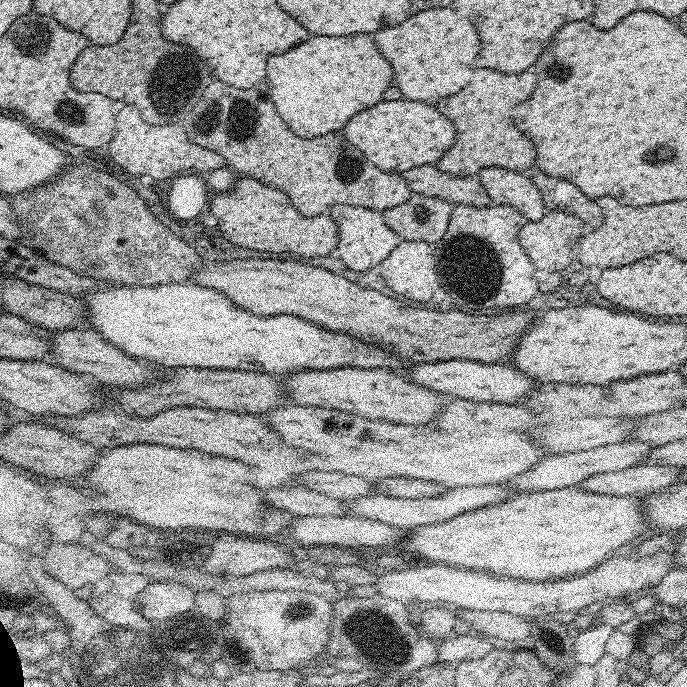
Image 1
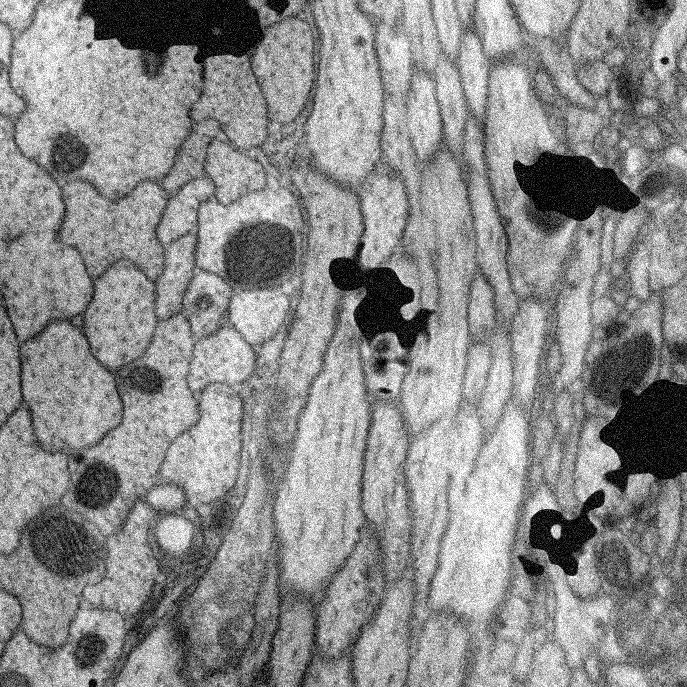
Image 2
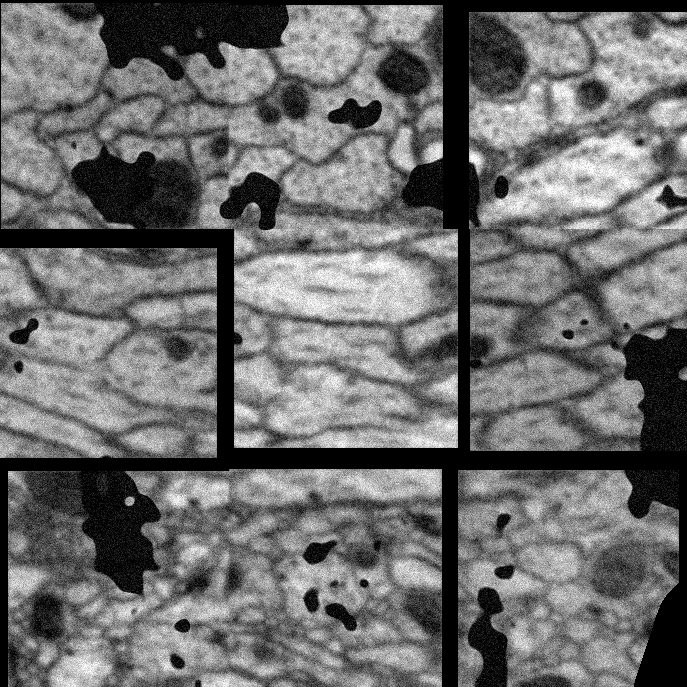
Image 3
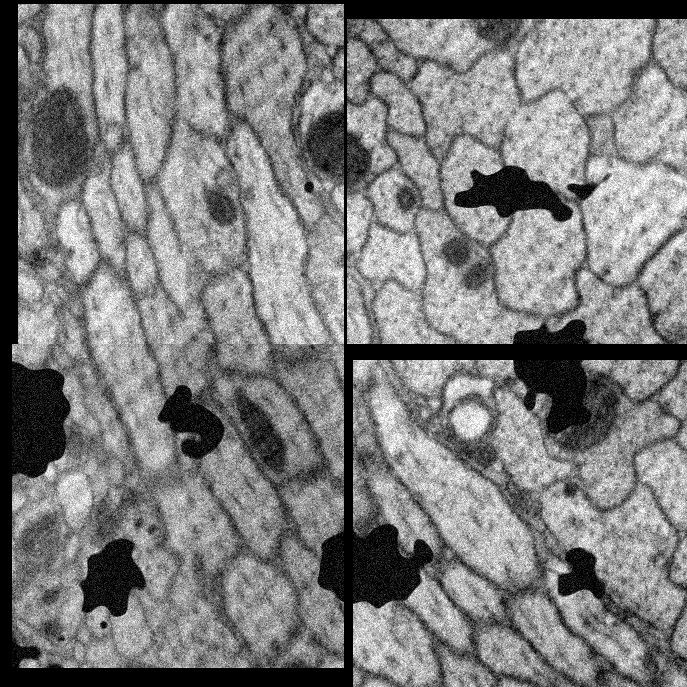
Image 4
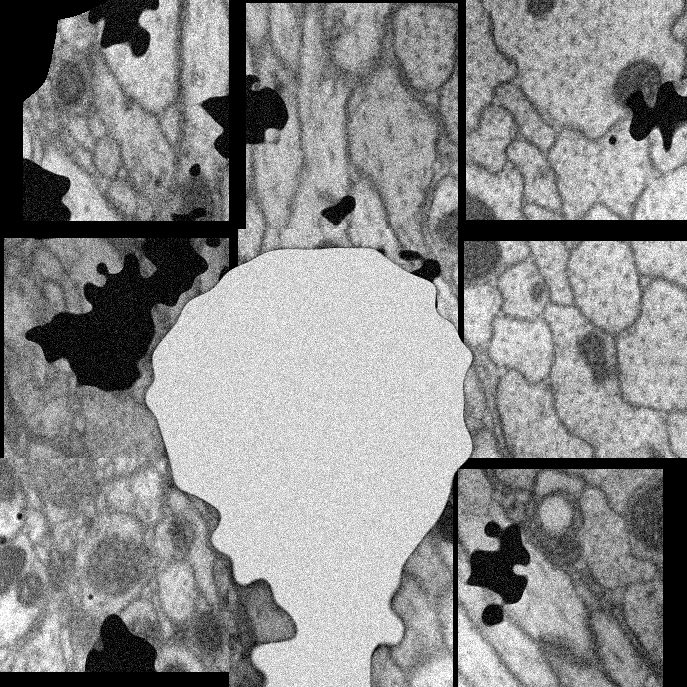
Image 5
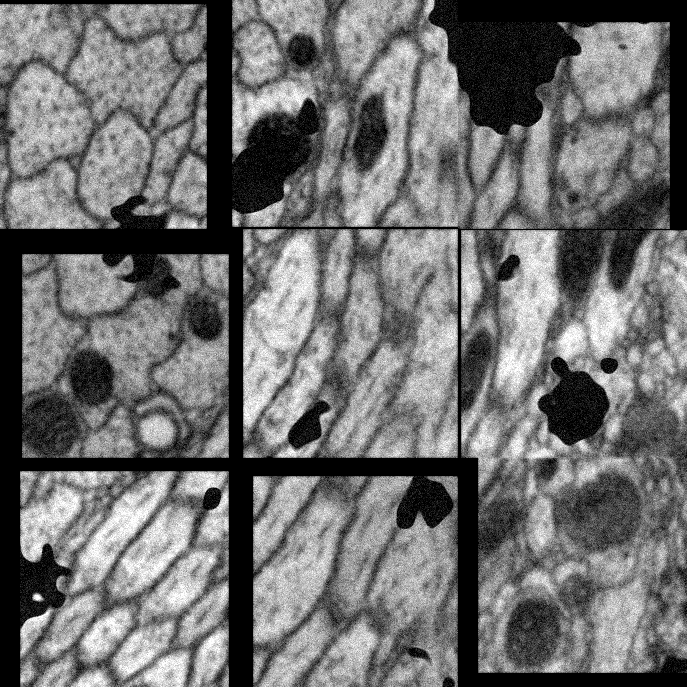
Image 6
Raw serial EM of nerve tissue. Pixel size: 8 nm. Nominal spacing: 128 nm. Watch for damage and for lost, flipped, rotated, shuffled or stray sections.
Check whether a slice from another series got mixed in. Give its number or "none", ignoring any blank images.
none

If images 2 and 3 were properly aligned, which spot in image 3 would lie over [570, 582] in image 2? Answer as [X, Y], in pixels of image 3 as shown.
[436, 562]

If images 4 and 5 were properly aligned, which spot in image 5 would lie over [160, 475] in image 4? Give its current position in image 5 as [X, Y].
[259, 611]

